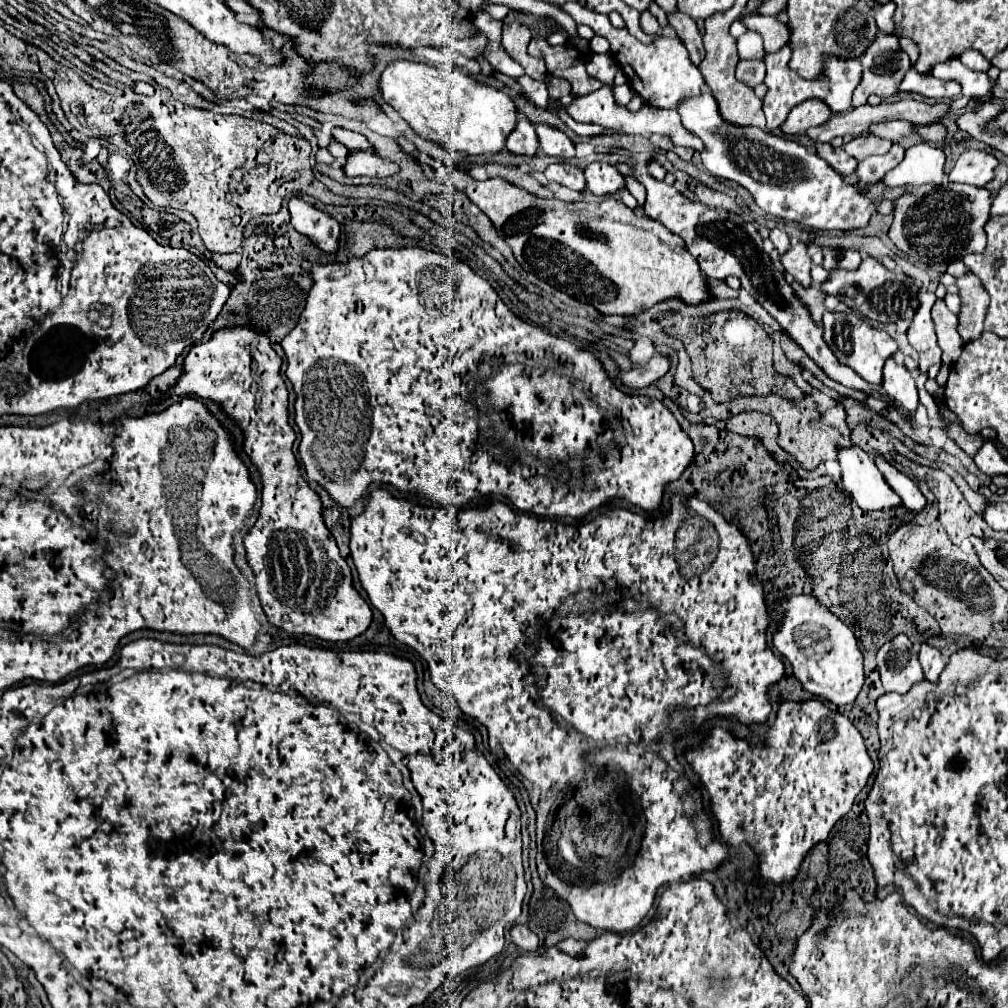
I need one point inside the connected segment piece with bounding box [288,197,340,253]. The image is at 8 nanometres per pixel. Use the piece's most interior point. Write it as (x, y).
(323, 231)

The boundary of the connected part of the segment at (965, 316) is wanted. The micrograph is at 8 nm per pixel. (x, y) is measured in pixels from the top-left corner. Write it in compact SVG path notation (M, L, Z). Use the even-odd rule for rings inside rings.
M966 273L956 279L960 311L958 311L958 333L964 343L970 343L980 337L986 305L990 301L982 281L974 273Z

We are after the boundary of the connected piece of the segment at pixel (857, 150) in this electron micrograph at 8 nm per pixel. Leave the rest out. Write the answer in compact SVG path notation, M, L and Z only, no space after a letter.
M864 133L862 137L856 137L852 139L850 143L844 145L844 149L854 155L858 161L870 157L870 155L884 155L886 151L890 151L892 143L890 141L884 141L884 139L878 139L878 137L870 137L870 133Z

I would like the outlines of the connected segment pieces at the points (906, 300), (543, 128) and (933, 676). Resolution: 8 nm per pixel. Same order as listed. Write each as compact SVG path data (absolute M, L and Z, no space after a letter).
M864 257L860 267L854 271L834 269L830 273L830 277L822 283L822 291L838 297L848 307L858 309L864 317L868 317L872 321L880 321L880 323L892 323L896 319L912 321L914 309L918 307L918 295L916 295L918 287L914 285L914 281L900 271L886 269L874 257Z
M538 125L536 133L538 133L538 139L540 139L542 153L552 155L552 157L560 157L560 159L576 157L574 143L562 131L548 127L548 125Z
M922 645L920 649L920 665L924 669L924 677L930 681L930 683L938 683L938 677L942 673L942 669L946 667L946 661L942 659L940 651L936 647L930 647L930 645Z

